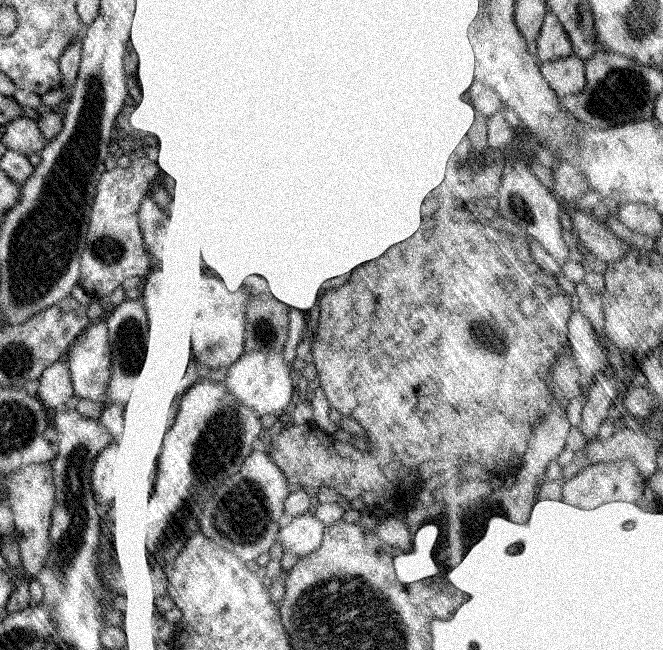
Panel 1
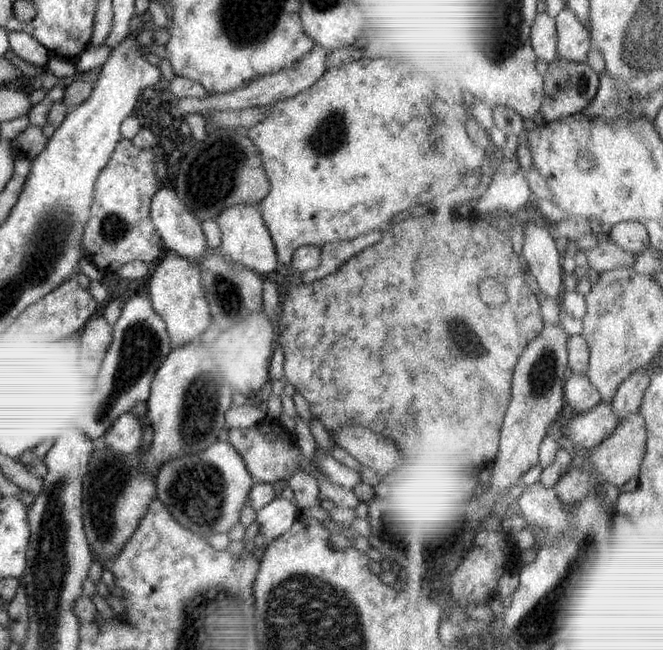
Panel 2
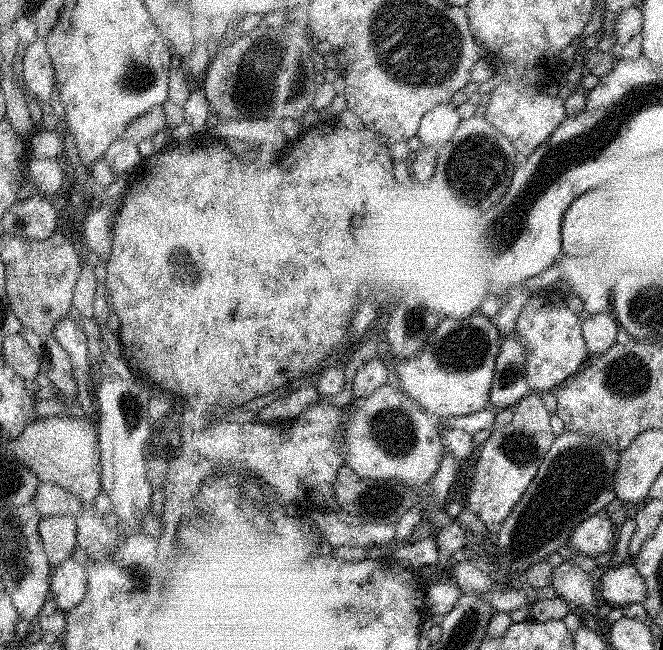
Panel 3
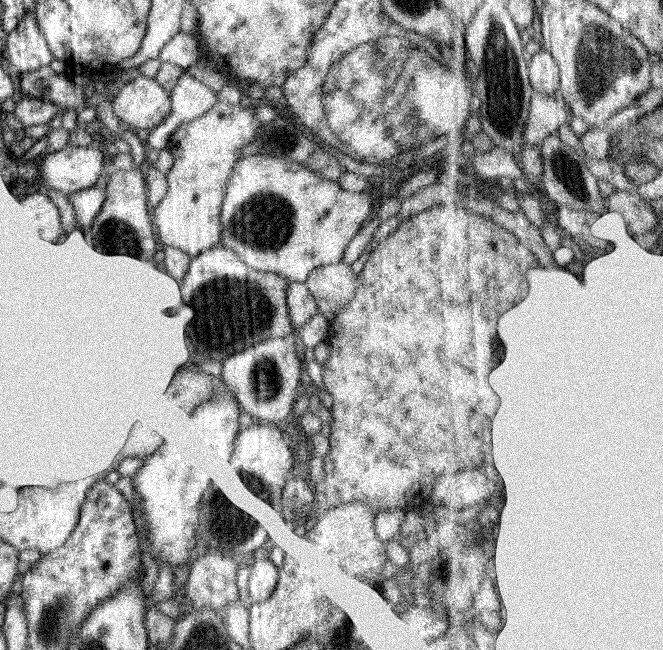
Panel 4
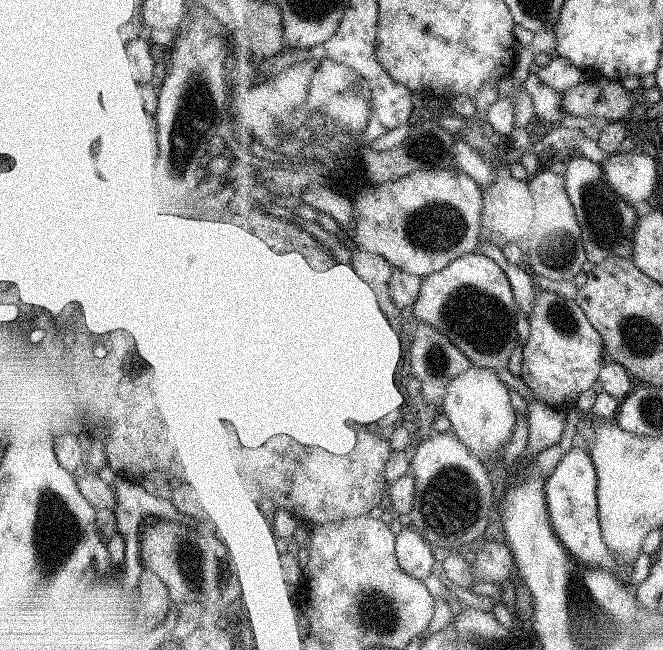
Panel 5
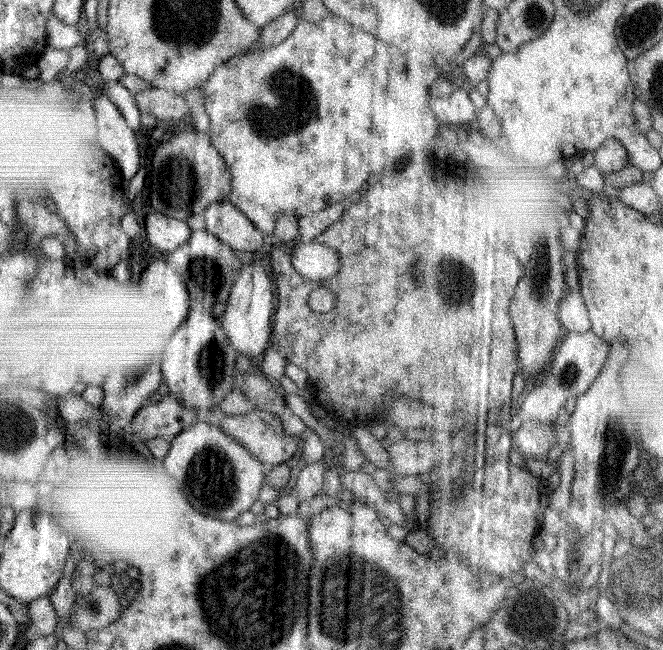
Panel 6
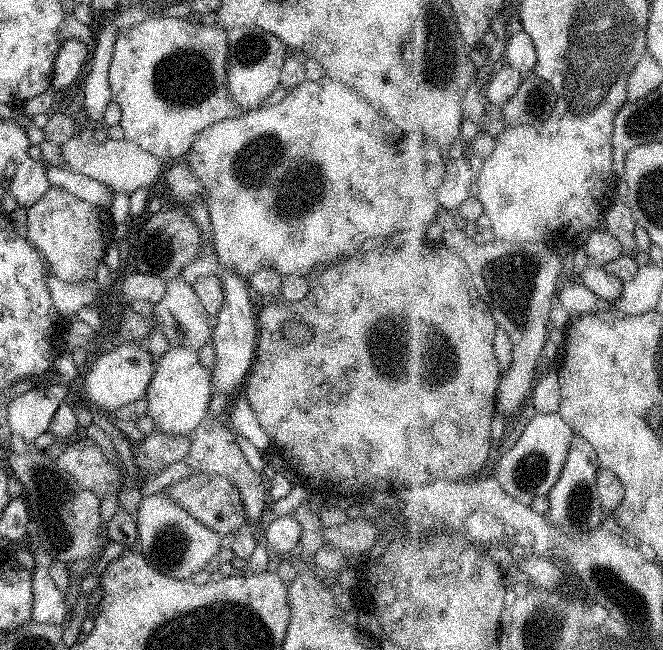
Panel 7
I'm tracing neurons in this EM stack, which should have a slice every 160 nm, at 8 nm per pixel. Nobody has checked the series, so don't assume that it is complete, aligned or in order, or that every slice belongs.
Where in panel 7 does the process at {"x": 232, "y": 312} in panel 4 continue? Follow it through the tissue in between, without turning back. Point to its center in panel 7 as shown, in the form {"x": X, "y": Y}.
{"x": 121, "y": 376}

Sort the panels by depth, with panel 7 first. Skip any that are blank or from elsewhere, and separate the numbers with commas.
7, 6, 2, 1, 3, 5, 4

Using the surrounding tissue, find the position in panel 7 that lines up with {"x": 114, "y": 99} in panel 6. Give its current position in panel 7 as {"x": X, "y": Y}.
{"x": 114, "y": 154}

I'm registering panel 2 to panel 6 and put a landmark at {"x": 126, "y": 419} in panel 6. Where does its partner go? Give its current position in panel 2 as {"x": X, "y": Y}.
{"x": 113, "y": 415}

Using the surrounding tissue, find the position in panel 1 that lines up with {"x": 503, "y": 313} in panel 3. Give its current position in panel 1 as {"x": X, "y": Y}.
{"x": 189, "y": 382}

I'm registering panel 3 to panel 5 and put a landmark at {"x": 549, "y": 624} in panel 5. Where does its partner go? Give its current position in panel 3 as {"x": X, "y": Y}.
{"x": 599, "y": 79}

